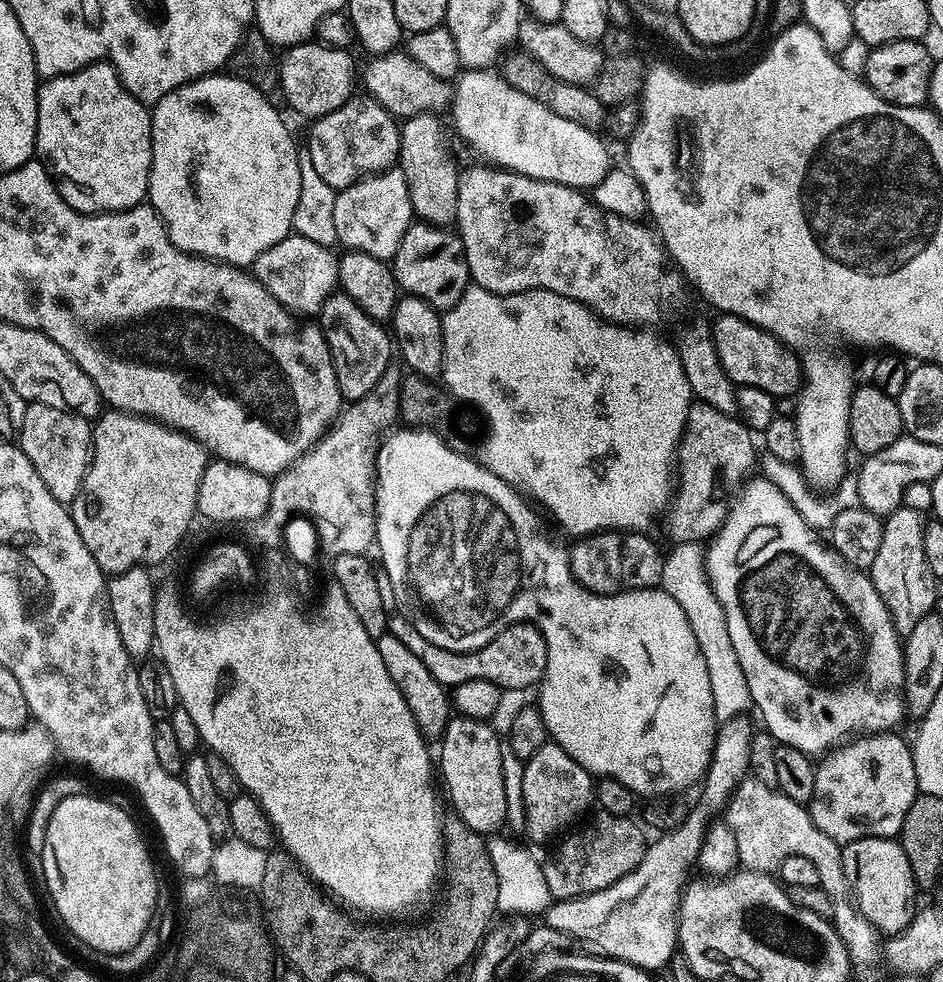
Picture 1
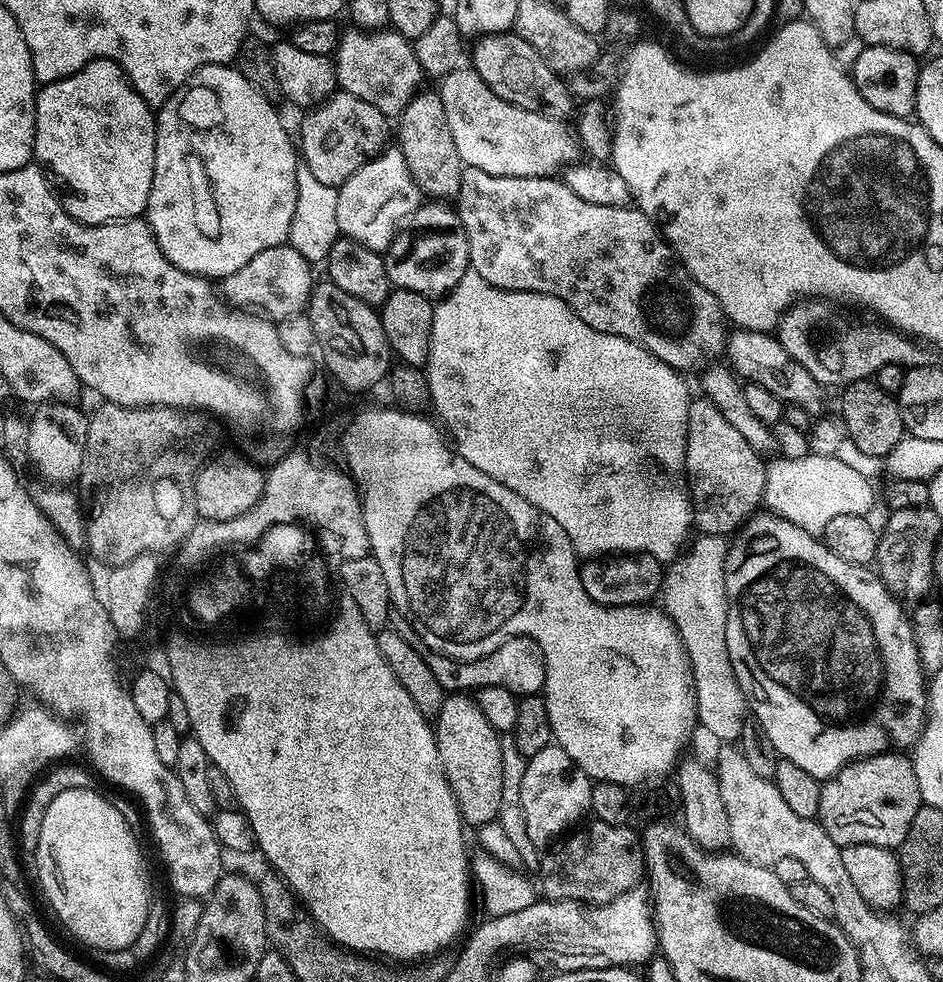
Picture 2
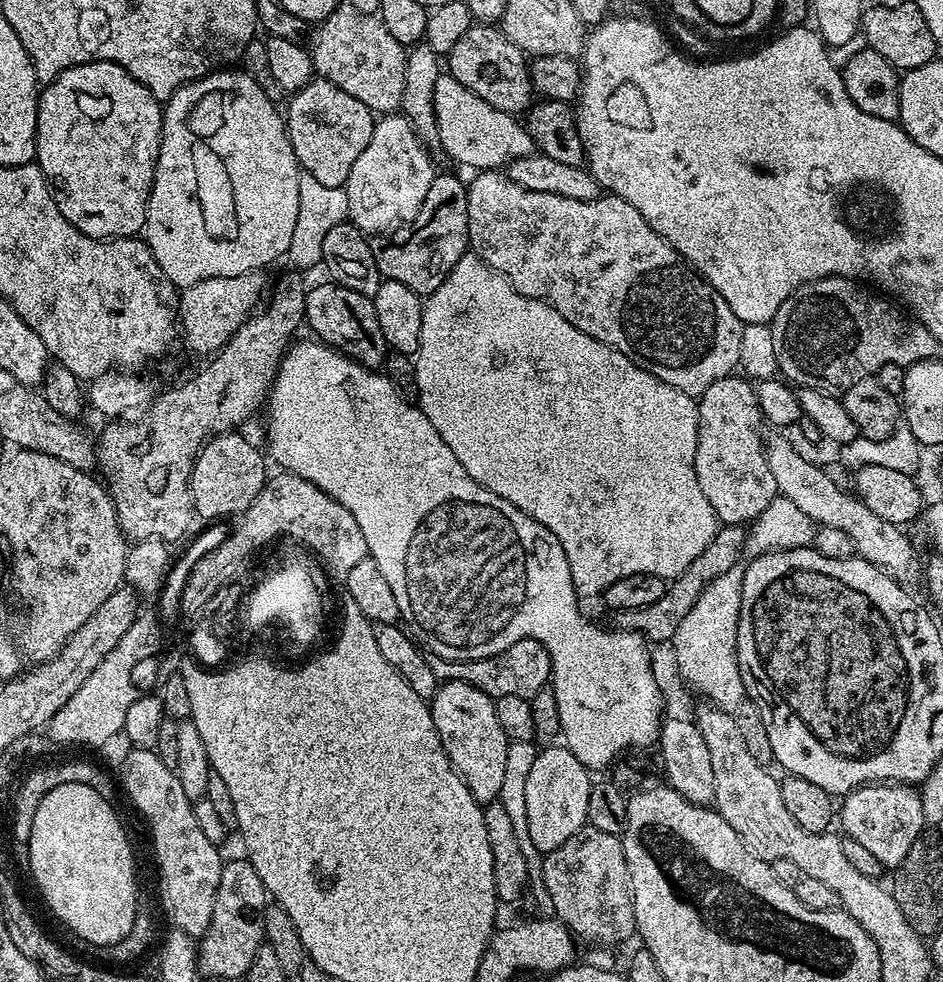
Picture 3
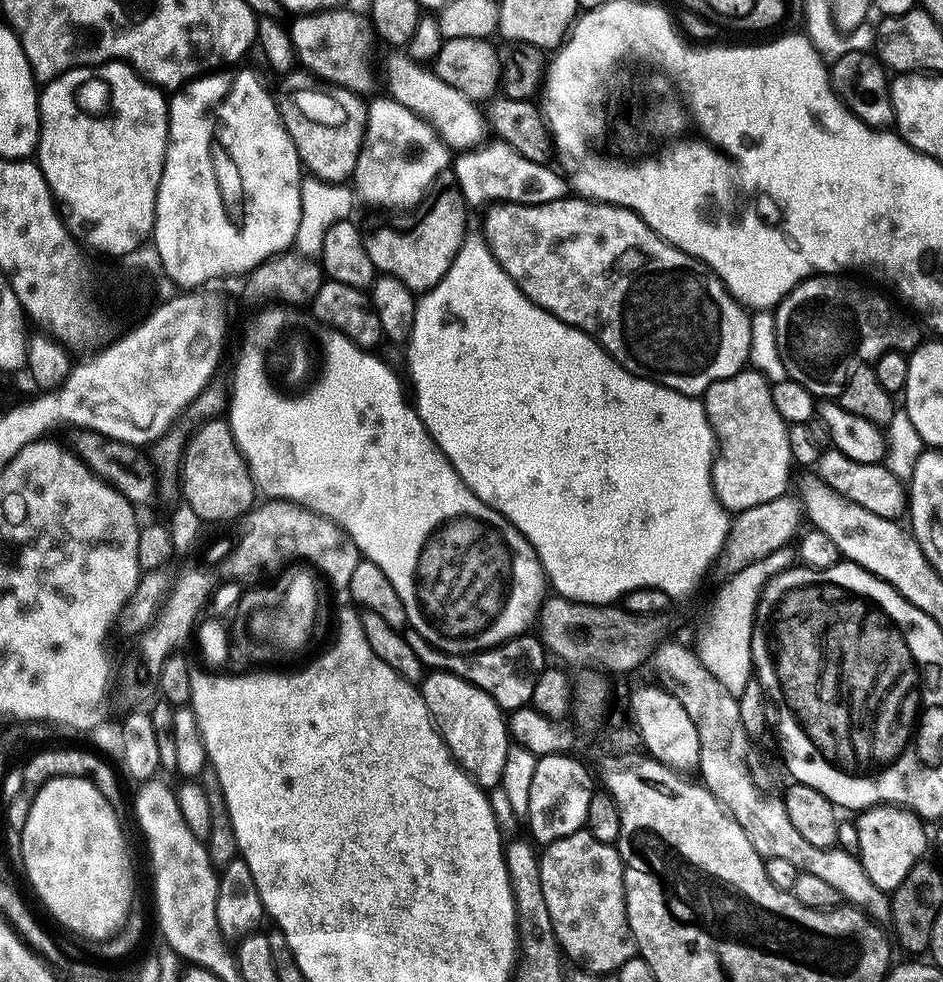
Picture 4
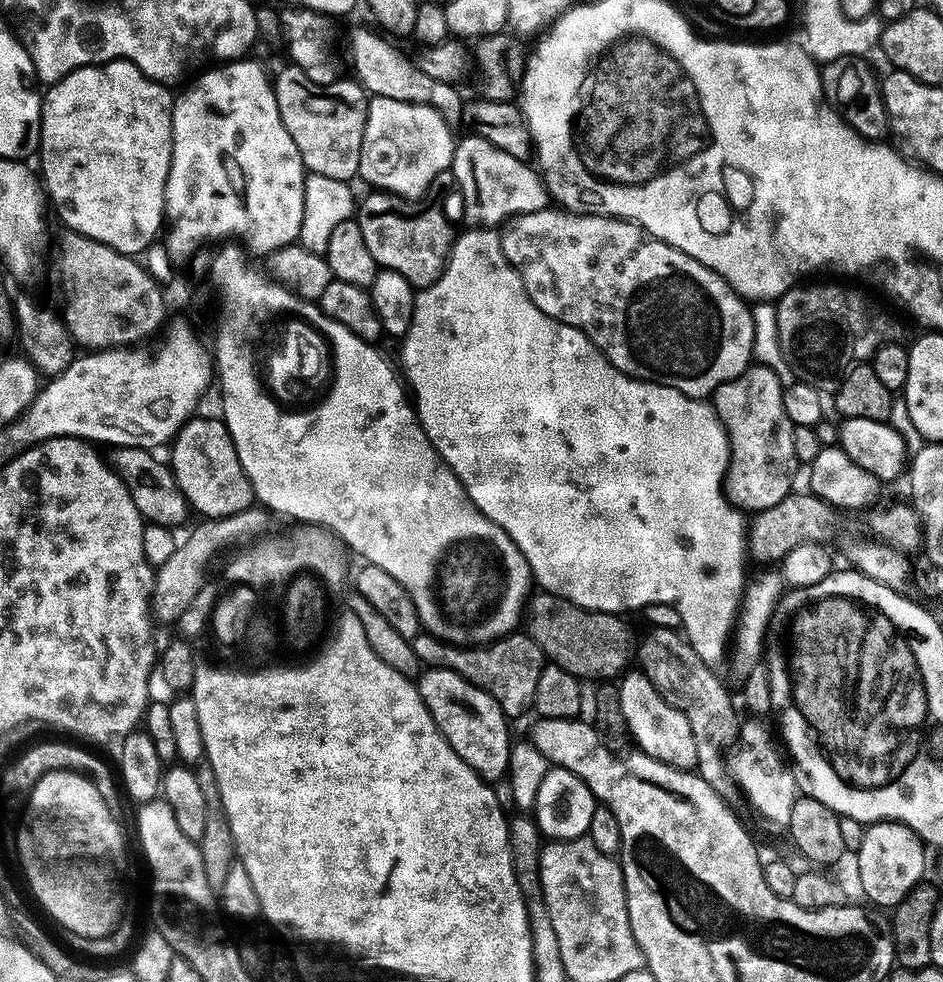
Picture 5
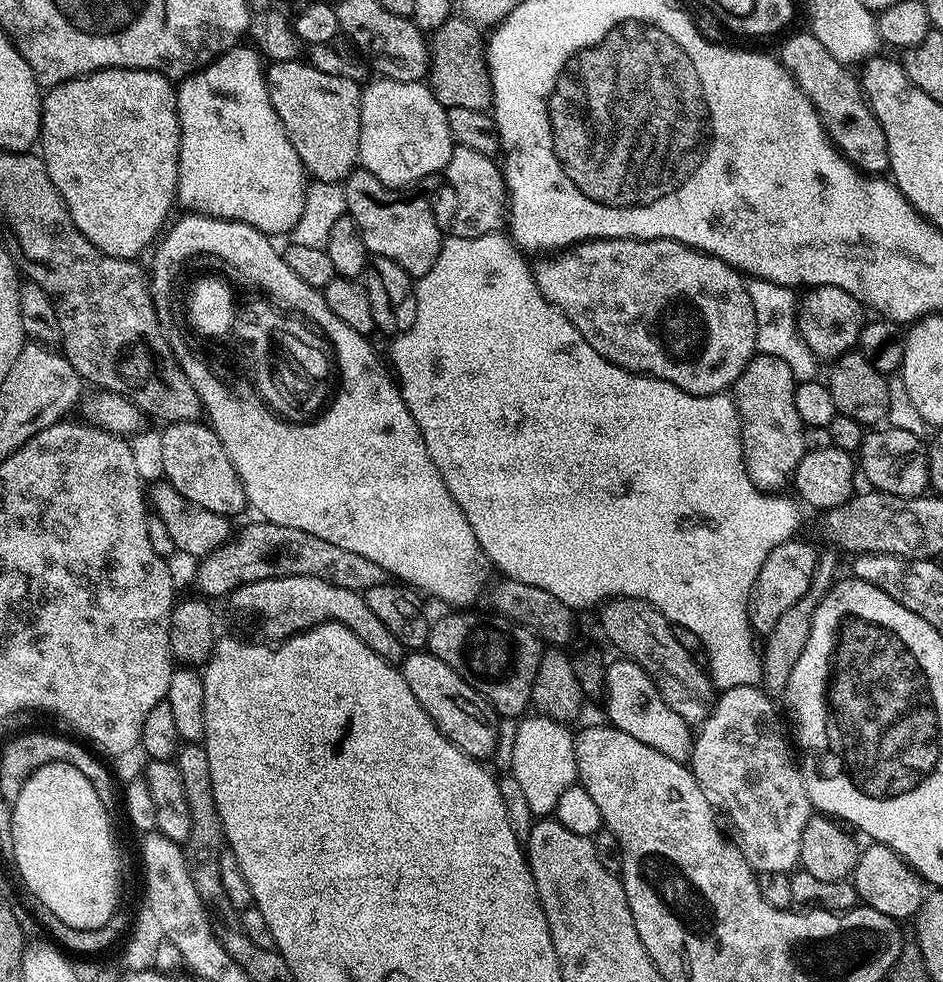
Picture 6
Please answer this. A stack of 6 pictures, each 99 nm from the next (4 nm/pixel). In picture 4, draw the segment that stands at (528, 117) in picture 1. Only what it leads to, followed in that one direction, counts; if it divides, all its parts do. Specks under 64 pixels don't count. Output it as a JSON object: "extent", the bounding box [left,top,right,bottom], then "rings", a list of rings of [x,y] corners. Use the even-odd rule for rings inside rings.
{"extent":[388,50,486,150],"rings":[[[396,50],[388,60],[388,92],[391,99],[406,106],[418,118],[431,124],[432,129],[440,135],[441,140],[452,150],[471,150],[485,143],[486,116],[478,109],[477,101],[466,98],[454,86],[442,82],[435,71],[425,70],[419,63],[411,60],[403,51]]]}

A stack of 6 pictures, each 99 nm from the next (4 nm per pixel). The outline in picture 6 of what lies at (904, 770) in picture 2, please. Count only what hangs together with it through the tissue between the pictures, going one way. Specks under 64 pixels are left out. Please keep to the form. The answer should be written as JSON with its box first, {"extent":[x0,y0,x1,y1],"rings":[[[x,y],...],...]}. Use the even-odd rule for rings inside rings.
{"extent":[850,842,926,922],"rings":[[[875,842],[869,843],[860,853],[860,861],[850,879],[856,888],[856,895],[867,907],[878,910],[897,922],[911,921],[922,906],[926,895],[925,881],[908,861],[892,848]]]}

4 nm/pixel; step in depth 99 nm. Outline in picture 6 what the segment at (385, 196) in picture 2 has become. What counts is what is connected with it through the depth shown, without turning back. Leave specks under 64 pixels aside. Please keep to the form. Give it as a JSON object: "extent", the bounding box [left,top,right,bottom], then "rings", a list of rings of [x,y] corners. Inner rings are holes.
{"extent":[359,78,454,189],"rings":[[[376,78],[369,88],[360,93],[360,158],[359,167],[374,174],[378,182],[388,188],[407,189],[407,184],[423,176],[443,173],[448,167],[454,141],[448,125],[446,109],[434,98],[431,88],[424,82],[398,82],[387,78]]]}

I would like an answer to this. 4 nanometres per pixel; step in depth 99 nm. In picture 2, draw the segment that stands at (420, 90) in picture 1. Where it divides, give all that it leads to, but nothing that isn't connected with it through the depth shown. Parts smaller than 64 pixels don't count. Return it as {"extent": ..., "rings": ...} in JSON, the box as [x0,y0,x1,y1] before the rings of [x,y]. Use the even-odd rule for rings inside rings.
{"extent":[333,26,423,118],"rings":[[[355,26],[348,27],[349,29],[345,32],[345,30],[339,35],[336,51],[334,53],[334,59],[333,59],[333,68],[335,70],[336,74],[336,83],[337,87],[346,93],[353,94],[356,98],[362,99],[364,102],[369,102],[370,105],[375,106],[378,108],[379,112],[382,113],[384,116],[389,118],[396,118],[399,117],[403,110],[405,110],[405,107],[410,102],[413,95],[417,92],[419,89],[420,80],[423,79],[423,72],[421,70],[420,63],[417,60],[415,47],[411,44],[411,41],[405,39],[404,36],[399,35],[397,32],[392,31],[390,28],[383,28],[383,29],[371,29],[371,30],[365,30],[365,29],[359,29]]]}

